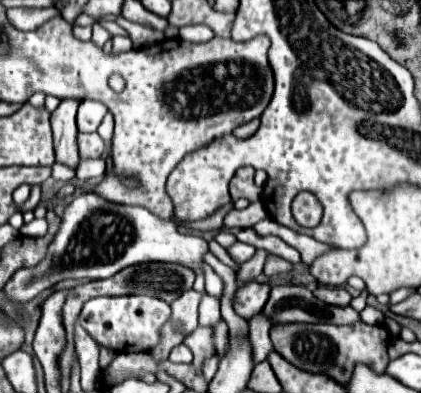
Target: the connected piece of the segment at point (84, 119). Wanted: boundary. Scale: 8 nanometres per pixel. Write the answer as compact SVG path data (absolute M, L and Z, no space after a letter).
M89 99L82 101L76 116L78 131L81 133L95 132L107 112L105 105L99 101Z

